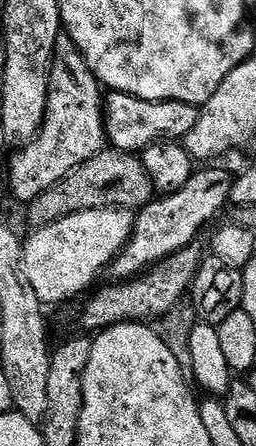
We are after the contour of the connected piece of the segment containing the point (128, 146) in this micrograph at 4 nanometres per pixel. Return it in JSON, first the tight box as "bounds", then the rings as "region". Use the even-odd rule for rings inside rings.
{"bounds":[104,92,200,154],"region":[[[109,92],[104,98],[104,136],[111,148],[123,153],[143,154],[152,145],[165,141],[183,142],[194,123],[198,123],[200,109],[181,101],[143,101],[125,93]]]}

